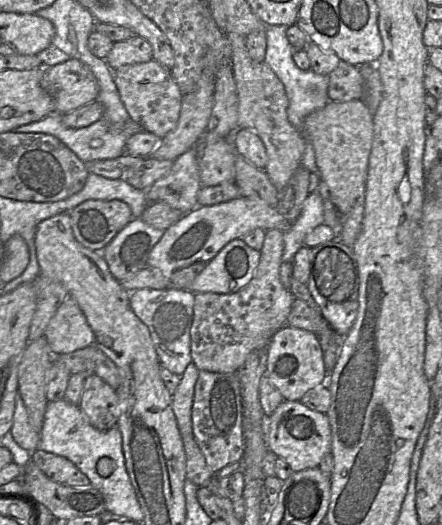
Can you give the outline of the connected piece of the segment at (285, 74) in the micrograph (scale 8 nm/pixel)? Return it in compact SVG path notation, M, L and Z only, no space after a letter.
M266 25L266 52L264 62L273 70L282 82L288 99L287 117L288 121L296 129L303 132L303 124L307 115L323 108L329 100L328 76L315 73L313 70L301 70L293 59L296 49L288 40L286 31L289 26Z

